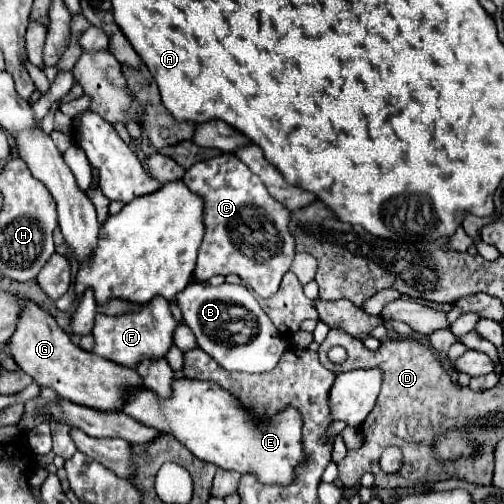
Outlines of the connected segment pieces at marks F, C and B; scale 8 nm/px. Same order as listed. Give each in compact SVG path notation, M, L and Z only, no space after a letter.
M154 299L154 303L146 303L146 307L140 307L134 315L96 315L96 323L92 329L94 337L94 353L102 359L114 361L124 367L136 367L144 359L162 359L174 345L174 331L178 327L178 321L170 313L170 303L166 299Z
M232 153L196 163L186 171L182 181L186 183L186 187L190 187L192 193L204 199L204 239L198 251L198 263L194 271L198 279L206 281L214 275L236 273L248 287L254 289L258 297L272 297L278 291L284 273L290 269L296 255L296 241L290 233L290 211L282 203L272 199L262 181Z
M190 283L176 295L176 303L184 315L184 323L198 339L198 347L214 357L226 371L266 373L278 365L282 351L286 351L286 339L280 335L262 311L258 299L244 285L218 285Z

